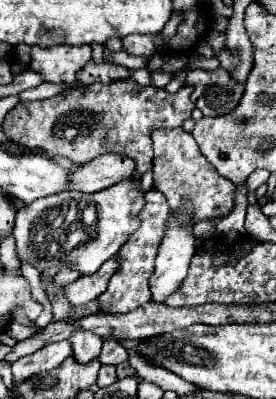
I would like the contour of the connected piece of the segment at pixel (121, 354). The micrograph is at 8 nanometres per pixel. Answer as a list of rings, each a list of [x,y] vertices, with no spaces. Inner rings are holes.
[[[105,340],[103,342],[103,350],[99,354],[99,362],[101,364],[123,364],[127,362],[127,350],[123,344],[119,344],[117,340]]]

